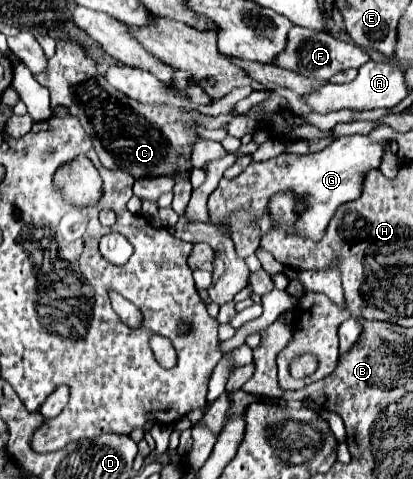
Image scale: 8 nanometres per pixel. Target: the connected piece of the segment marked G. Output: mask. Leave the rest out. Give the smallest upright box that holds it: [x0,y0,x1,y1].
[208,136,386,258]

